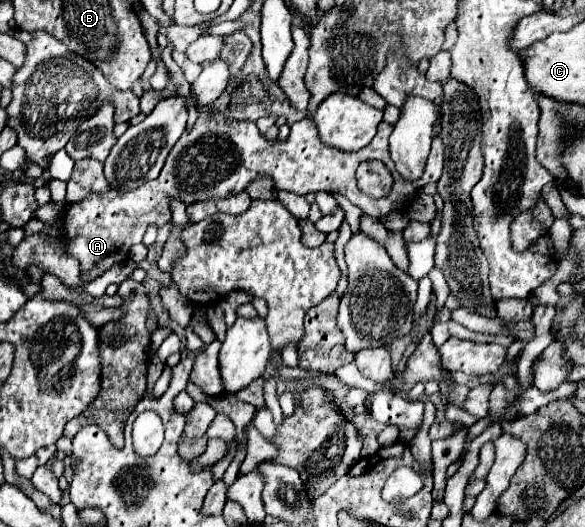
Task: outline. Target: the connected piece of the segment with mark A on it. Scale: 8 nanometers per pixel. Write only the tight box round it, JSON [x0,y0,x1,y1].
[63,117,445,281]

